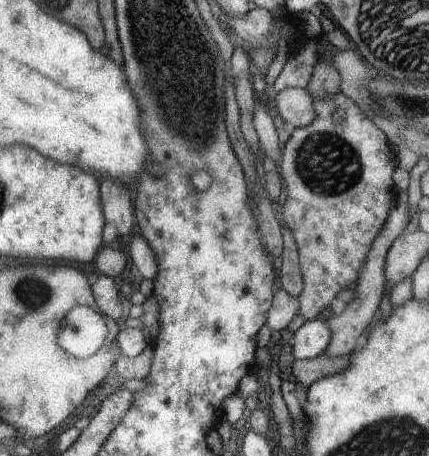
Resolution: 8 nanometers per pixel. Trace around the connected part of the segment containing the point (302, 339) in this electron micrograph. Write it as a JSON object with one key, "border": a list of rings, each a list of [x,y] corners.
{"border":[[[308,319],[301,328],[294,332],[295,343],[292,354],[297,359],[309,359],[323,354],[331,343],[332,332],[326,320]]]}

